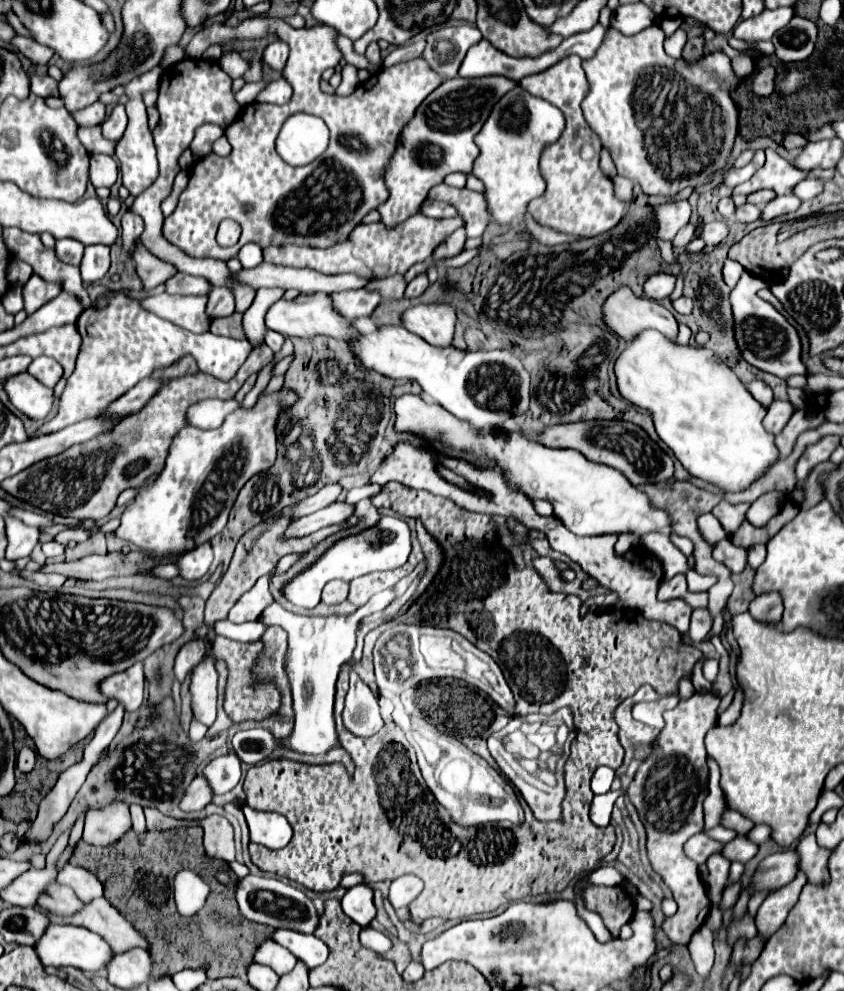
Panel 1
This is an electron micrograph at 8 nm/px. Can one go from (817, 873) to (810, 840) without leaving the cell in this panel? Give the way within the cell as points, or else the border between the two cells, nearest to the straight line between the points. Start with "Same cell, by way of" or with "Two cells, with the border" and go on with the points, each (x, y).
Same cell, by way of (811, 870)

